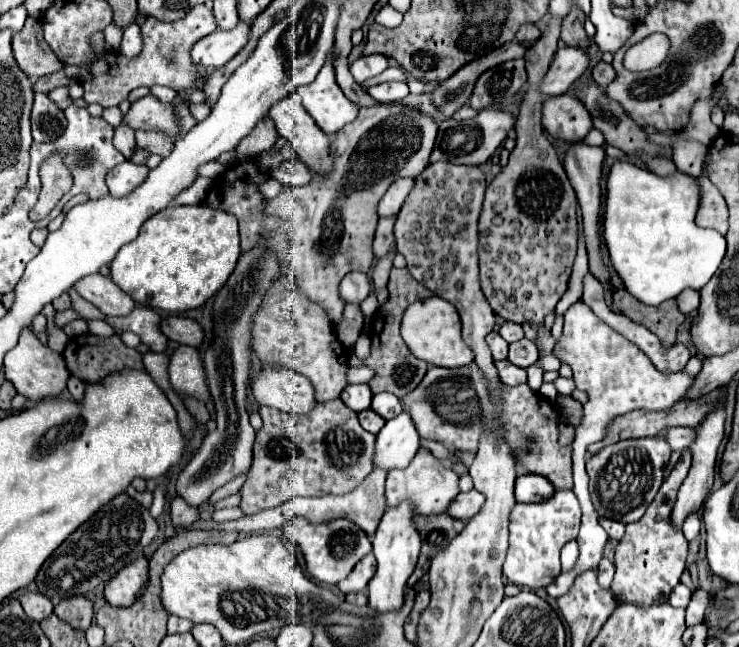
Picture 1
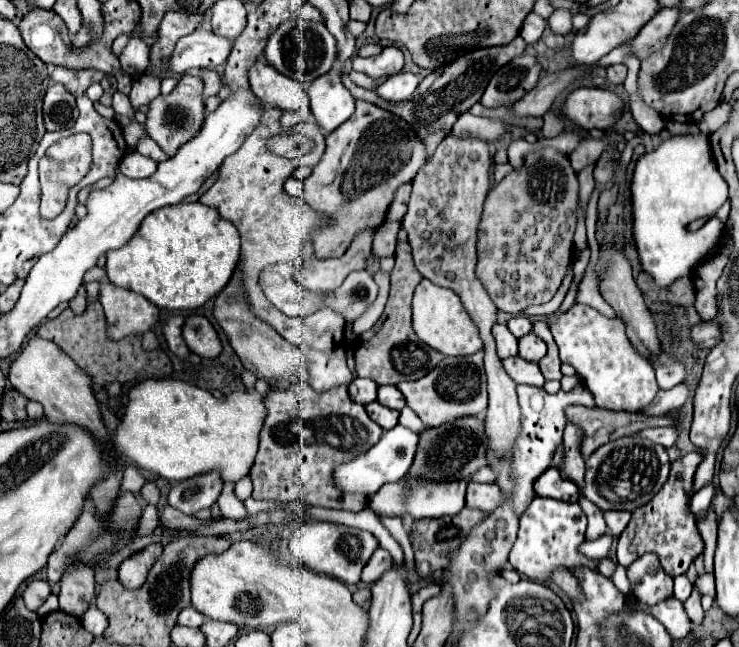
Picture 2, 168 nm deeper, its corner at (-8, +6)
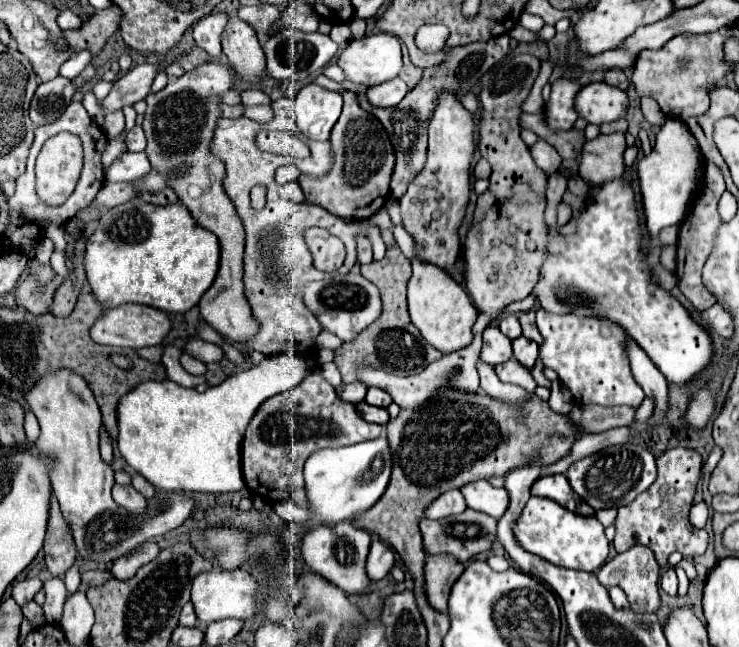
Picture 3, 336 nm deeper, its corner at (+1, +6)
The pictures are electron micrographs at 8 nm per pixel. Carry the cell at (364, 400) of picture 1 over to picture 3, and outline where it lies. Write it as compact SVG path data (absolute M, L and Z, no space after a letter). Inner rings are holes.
M352 382L352 384L340 384L340 386L336 388L336 394L338 394L342 400L346 400L346 402L358 404L358 402L364 400L366 390L368 390L366 384L362 384L362 382Z

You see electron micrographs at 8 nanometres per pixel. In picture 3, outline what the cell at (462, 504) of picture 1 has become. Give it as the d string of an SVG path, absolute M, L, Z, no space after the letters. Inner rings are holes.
M486 480L470 482L460 488L462 496L466 498L468 508L484 512L488 516L500 518L508 508L508 492L504 488L494 488Z

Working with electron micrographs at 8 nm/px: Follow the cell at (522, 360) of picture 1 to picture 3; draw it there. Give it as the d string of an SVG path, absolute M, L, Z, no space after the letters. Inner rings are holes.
M524 336L512 340L512 346L514 346L514 358L526 366L526 368L532 368L536 358L538 358L538 344L534 340L528 340Z

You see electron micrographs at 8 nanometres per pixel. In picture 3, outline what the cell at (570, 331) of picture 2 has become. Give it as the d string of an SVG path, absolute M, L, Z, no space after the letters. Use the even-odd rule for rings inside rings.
M540 308L536 312L536 324L544 336L544 344L540 346L544 366L552 368L560 376L560 382L572 392L578 404L626 404L634 408L642 404L644 390L632 378L628 356L624 352L626 332L616 322L608 322L606 318L598 316L560 316Z

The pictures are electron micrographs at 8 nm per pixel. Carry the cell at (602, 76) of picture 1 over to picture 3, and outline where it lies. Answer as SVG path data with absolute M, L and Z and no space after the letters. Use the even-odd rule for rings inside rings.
M618 68L606 70L606 74L604 74L604 82L612 84L612 86L616 86L616 88L620 88L620 90L626 90L628 84L630 84L626 72L624 72L624 70L618 70Z

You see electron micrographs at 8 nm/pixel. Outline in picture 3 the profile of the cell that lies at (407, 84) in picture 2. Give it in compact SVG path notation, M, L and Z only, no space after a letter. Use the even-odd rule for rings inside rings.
M392 78L388 82L382 82L378 86L372 86L368 88L366 92L366 98L372 106L382 106L382 108L388 108L388 106L396 106L400 104L400 100L406 96L408 92L408 86L404 80L400 78Z

